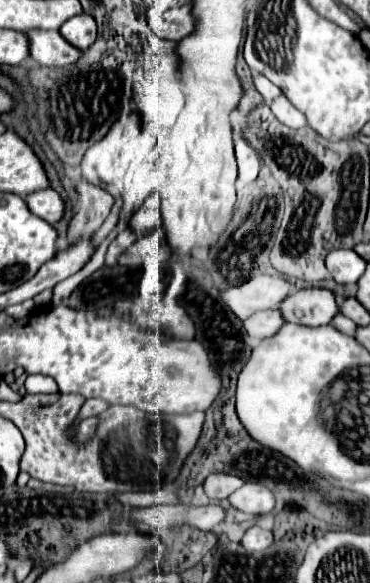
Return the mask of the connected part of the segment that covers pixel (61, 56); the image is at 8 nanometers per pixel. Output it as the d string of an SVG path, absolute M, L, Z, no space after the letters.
M31 29L27 31L27 37L29 37L29 55L37 65L63 67L71 65L75 59L81 57L81 51L69 45L59 31Z

